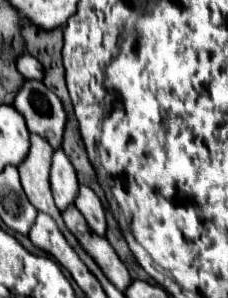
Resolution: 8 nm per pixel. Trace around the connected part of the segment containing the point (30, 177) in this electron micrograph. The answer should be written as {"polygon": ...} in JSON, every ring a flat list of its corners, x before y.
{"polygon":[[32,134,30,136,30,150,22,164,18,164,18,174,22,178,22,188,30,200,30,204,38,212,50,214,54,220,62,218,60,210,56,208,52,196,50,196,50,182,46,180,50,170,50,156,54,148,42,140,42,136]]}

